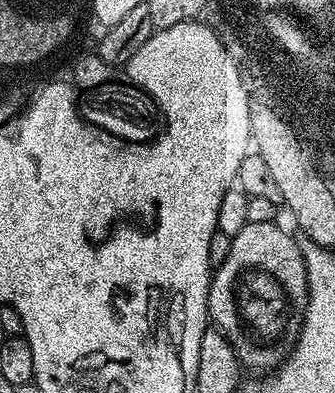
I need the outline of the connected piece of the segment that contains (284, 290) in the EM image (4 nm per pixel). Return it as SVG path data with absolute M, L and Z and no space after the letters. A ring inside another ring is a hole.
M274 222L246 224L244 230L240 230L240 234L229 241L230 249L222 265L213 269L210 282L209 319L213 327L233 345L239 361L252 368L274 368L285 361L290 355L290 349L298 342L298 335L302 333L302 319L306 316L308 278L302 250L299 241L294 241L284 229L277 226Z

